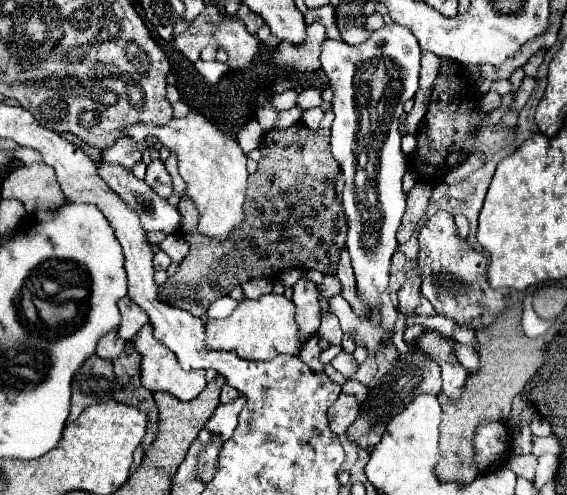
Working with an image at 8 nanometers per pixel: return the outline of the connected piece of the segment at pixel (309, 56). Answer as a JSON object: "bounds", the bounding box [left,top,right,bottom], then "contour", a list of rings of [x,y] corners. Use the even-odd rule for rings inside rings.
{"bounds":[273,22,325,72],"contour":[[[319,22],[307,26],[307,40],[303,46],[293,46],[283,42],[273,54],[273,68],[295,70],[295,72],[315,72],[319,70],[319,52],[325,40],[325,28]]]}

